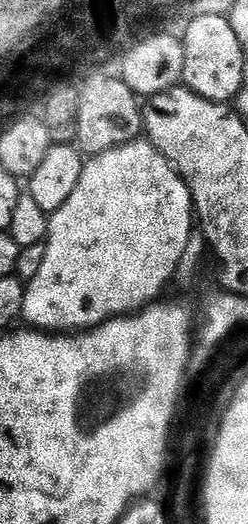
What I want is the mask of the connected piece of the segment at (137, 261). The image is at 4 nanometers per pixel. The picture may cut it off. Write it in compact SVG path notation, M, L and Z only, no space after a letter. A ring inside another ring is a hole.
M137 139L93 156L84 166L82 179L78 179L78 187L74 187L74 195L70 195L70 199L66 199L66 203L62 203L62 207L58 207L58 211L48 218L48 235L44 242L46 259L42 259L42 267L38 267L38 275L34 275L34 279L27 282L24 290L23 324L28 324L25 326L36 331L64 335L69 331L93 329L94 326L110 321L113 317L123 317L140 312L145 305L153 304L163 294L160 292L168 284L173 284L178 261L182 256L182 251L186 248L186 241L193 227L194 210L188 185L180 178L176 168L153 147L151 141Z

